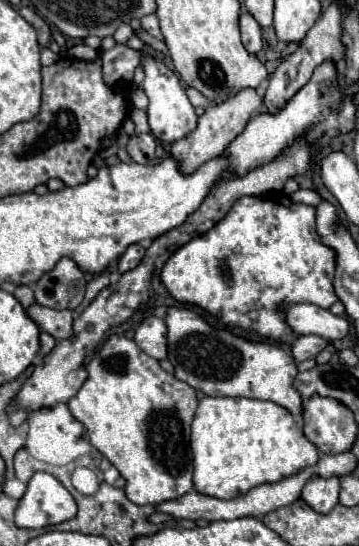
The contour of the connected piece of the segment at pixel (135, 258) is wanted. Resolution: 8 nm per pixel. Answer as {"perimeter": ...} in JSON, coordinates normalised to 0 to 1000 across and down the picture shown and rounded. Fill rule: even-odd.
{"perimeter":[[[365,447],[348,458],[348,465],[331,473],[331,498],[343,502],[343,498],[376,491],[398,476],[398,469],[404,469],[404,454],[393,447]]]}

